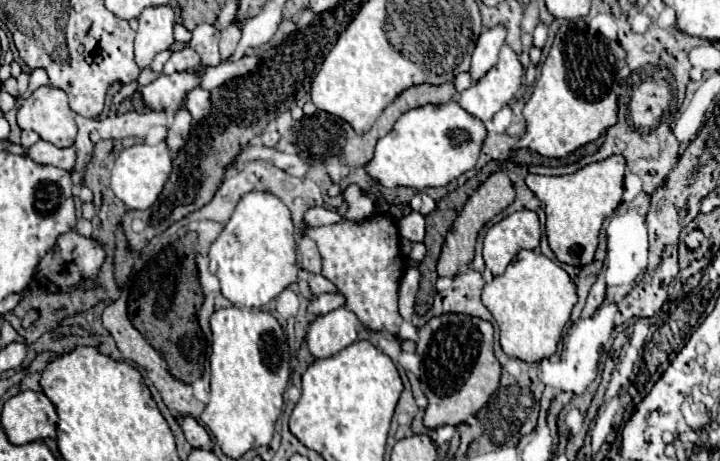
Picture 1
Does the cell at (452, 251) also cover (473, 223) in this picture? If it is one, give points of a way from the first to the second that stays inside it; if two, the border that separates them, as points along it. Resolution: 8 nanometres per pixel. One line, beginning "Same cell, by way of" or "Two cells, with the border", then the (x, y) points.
Same cell, by way of (465, 239)

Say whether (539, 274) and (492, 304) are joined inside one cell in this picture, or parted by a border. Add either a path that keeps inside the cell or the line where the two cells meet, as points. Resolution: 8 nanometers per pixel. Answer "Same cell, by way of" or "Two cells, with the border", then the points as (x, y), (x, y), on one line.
Same cell, by way of (513, 289)

